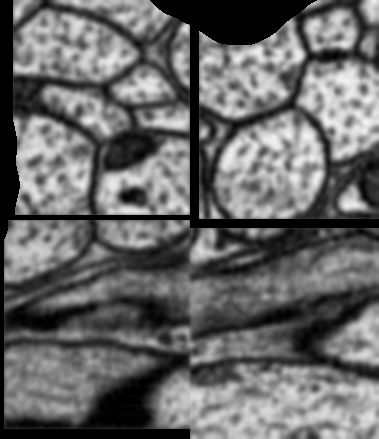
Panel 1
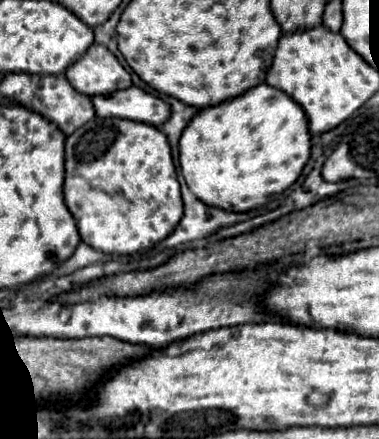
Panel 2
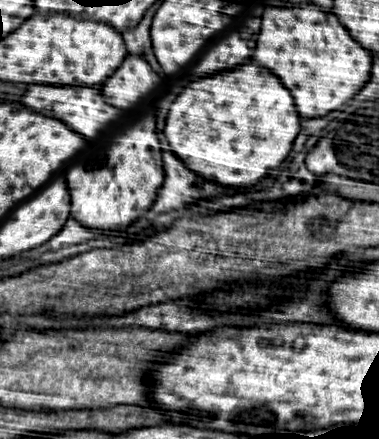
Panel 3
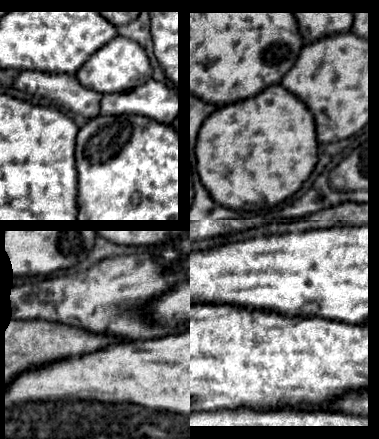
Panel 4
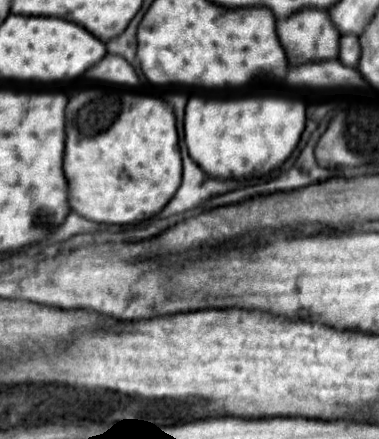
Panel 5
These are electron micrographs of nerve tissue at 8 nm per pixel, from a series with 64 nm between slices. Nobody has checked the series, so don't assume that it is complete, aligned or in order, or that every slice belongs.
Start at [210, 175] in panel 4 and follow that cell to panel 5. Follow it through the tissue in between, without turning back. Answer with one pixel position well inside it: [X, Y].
[246, 115]

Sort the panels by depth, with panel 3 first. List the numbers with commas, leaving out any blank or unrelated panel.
3, 1, 2, 5, 4

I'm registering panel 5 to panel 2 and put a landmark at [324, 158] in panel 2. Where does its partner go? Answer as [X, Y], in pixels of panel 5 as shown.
[316, 136]

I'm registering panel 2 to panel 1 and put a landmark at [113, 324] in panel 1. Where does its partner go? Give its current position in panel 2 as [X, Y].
[113, 323]

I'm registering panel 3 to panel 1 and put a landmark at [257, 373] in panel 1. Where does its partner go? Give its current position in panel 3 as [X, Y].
[249, 333]

